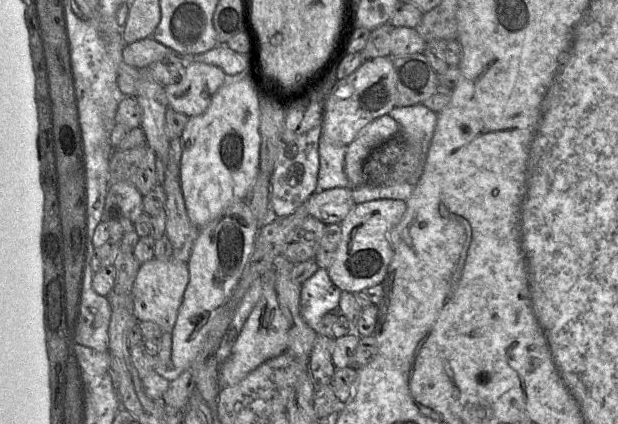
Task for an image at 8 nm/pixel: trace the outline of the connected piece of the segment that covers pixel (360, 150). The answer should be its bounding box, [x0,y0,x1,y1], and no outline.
[345,114,401,188]

